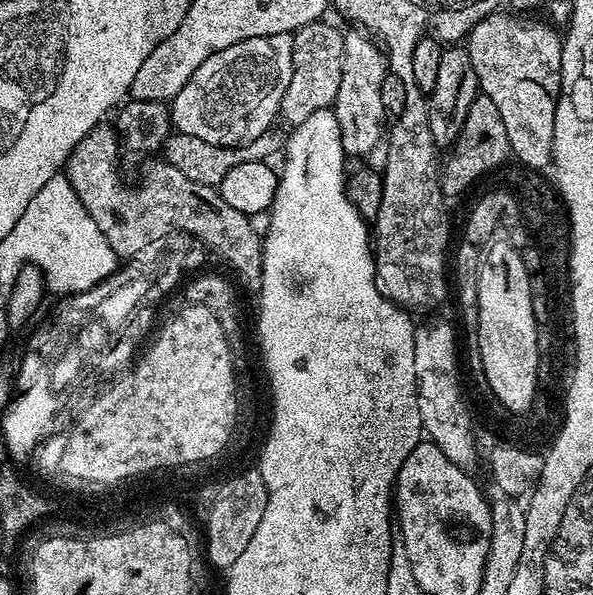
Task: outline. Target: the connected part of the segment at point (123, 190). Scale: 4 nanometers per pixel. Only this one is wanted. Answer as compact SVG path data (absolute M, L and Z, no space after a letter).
M101 123L93 129L70 151L68 162L62 170L63 176L67 177L70 187L82 199L82 207L98 223L98 231L106 235L106 243L116 252L117 258L131 259L137 258L139 253L147 245L153 244L155 238L161 238L170 231L186 231L196 237L204 244L204 248L213 253L216 252L246 284L252 287L260 284L260 268L262 267L262 253L260 246L262 237L254 234L253 228L248 222L249 214L242 211L234 211L226 199L222 199L219 188L202 183L194 183L194 179L186 179L178 167L174 167L168 161L157 159L148 161L144 165L144 178L137 185L132 185L127 189L124 181L120 178L120 169L116 164L120 161L121 142L118 140L118 133L115 128L108 123Z

